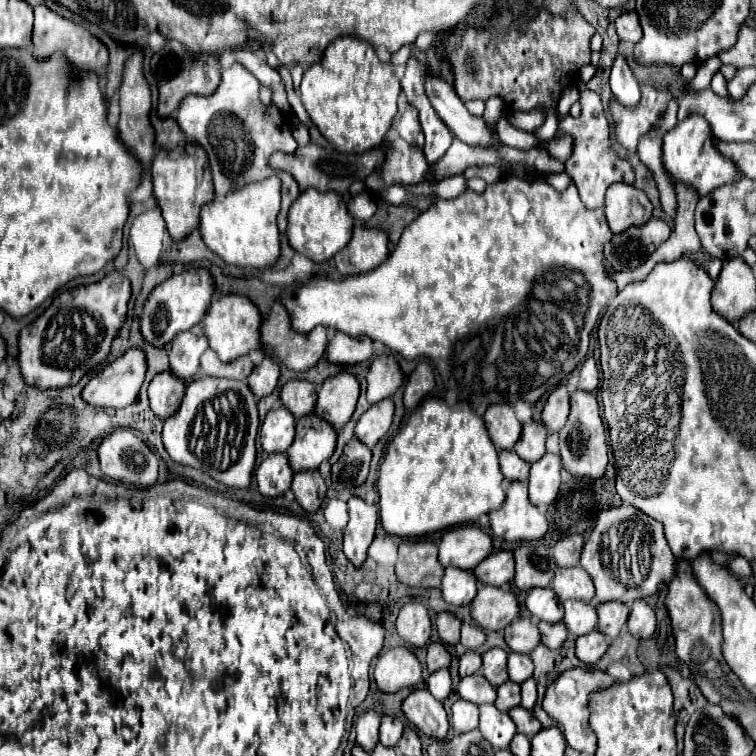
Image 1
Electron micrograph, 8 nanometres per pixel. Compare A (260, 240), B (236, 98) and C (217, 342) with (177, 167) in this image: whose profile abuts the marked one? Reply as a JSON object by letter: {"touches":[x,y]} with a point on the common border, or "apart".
{"A":{"touches":[200,210]},"B":{"touches":[211,176]},"C":"apart"}

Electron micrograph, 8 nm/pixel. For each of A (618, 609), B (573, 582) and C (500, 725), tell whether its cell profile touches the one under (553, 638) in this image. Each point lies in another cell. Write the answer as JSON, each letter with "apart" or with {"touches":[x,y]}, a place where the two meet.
{"A":"apart","B":"apart","C":"apart"}

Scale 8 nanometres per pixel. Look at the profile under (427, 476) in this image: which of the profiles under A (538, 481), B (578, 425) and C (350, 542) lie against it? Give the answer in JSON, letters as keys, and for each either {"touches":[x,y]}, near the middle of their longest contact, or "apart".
{"A":"apart","B":"apart","C":{"touches":[378,511]}}

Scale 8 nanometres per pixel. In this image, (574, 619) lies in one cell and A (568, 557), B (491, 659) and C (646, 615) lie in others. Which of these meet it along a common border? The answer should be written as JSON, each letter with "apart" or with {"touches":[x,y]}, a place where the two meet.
{"A":"apart","B":"apart","C":"apart"}

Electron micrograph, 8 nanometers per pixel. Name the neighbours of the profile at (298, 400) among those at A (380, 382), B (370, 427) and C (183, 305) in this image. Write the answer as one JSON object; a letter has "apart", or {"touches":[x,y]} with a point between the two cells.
{"A":"apart","B":"apart","C":"apart"}

